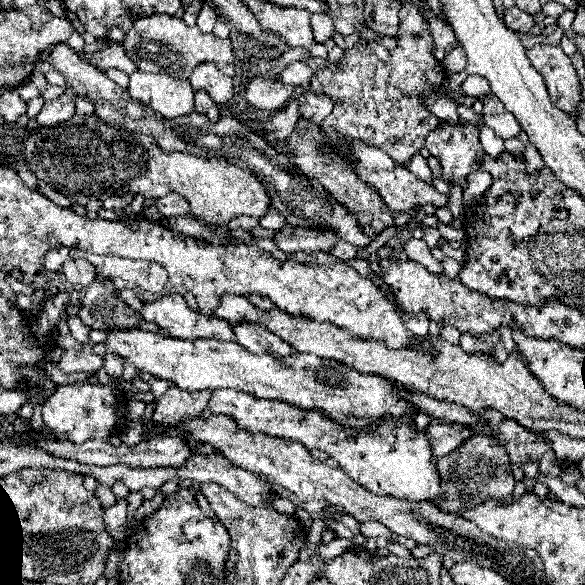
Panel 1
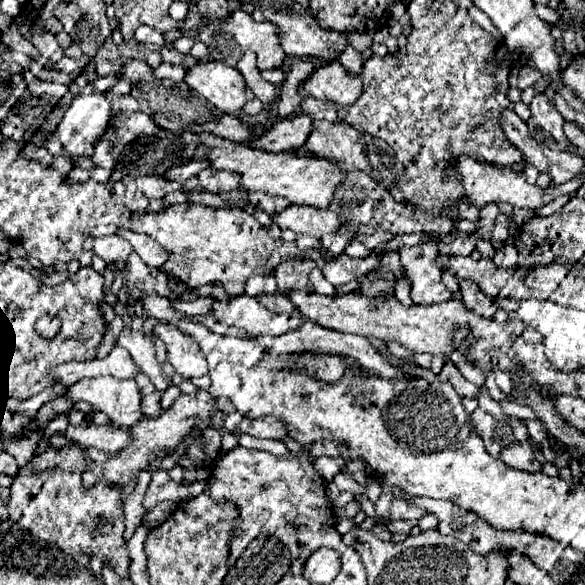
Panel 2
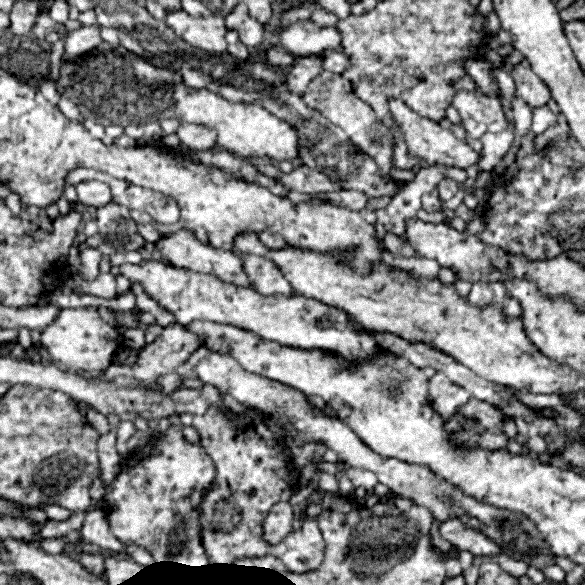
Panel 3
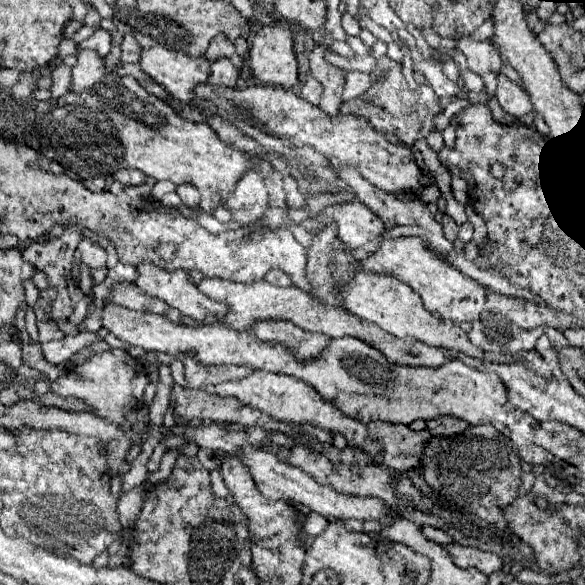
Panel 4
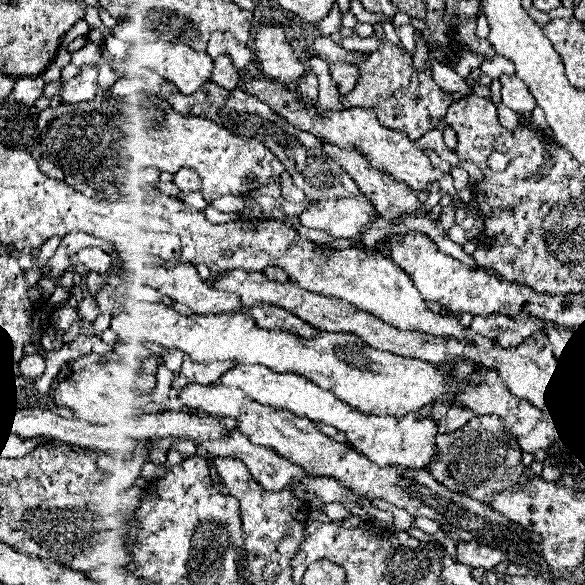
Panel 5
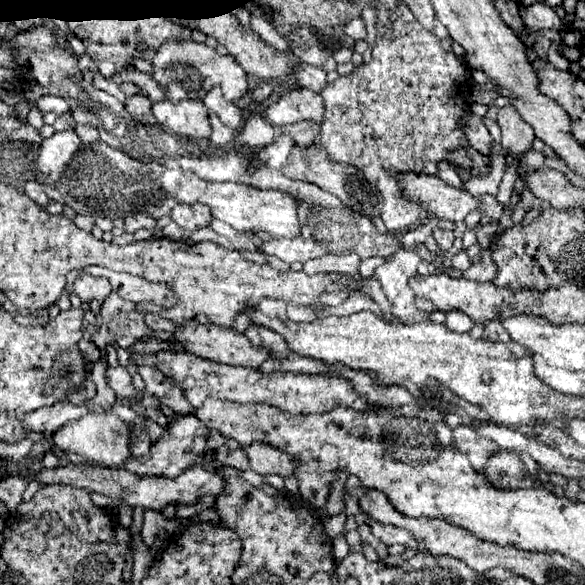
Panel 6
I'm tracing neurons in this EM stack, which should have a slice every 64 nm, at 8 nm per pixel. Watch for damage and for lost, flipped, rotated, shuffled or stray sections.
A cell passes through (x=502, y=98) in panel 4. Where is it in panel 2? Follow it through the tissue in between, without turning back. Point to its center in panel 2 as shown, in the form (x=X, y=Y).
(x=546, y=126)

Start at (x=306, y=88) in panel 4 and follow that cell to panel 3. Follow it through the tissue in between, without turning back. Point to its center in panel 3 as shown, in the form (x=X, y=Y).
(x=308, y=68)

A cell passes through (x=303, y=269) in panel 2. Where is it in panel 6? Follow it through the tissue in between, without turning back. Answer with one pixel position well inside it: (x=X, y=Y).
(x=274, y=310)

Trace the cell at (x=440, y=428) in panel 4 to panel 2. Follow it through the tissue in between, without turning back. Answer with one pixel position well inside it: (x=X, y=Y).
(x=497, y=434)

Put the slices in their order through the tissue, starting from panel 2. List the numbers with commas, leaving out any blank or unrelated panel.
2, 6, 3, 1, 5, 4

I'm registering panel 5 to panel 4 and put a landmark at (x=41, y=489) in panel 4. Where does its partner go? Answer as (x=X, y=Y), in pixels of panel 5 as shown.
(x=41, y=496)

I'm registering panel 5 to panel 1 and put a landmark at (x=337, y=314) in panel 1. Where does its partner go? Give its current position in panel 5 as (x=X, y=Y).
(x=351, y=290)

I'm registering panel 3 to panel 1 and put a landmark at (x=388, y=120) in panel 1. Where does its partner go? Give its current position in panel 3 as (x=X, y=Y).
(x=416, y=74)

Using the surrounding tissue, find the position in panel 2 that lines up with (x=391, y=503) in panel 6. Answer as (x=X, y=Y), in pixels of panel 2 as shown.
(x=398, y=481)

